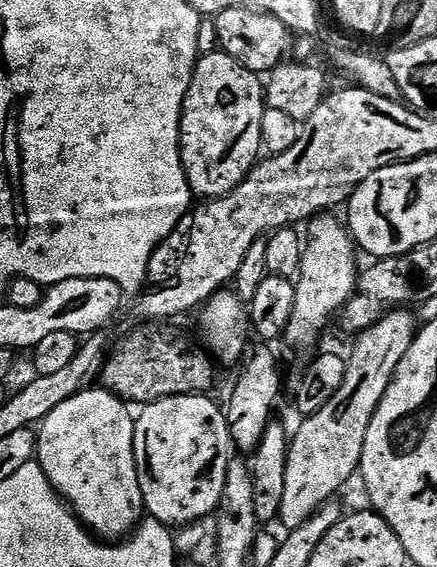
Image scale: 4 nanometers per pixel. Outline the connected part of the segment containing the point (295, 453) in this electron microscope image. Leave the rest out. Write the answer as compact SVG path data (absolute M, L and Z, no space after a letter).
M408 309L391 311L386 317L382 317L382 321L378 321L370 329L359 332L355 336L356 344L352 347L352 356L350 354L347 356L344 380L338 393L334 393L334 397L330 397L330 401L326 401L326 405L322 405L322 409L318 409L318 413L307 416L303 420L304 424L291 436L286 461L286 493L282 493L282 509L279 518L281 524L285 523L285 528L291 529L305 523L317 509L336 497L340 486L351 475L355 476L359 472L362 445L366 445L366 429L370 429L370 421L374 417L402 357L406 357L406 349L410 349L410 345L416 340L418 319L413 312L413 316L410 312L411 310Z

